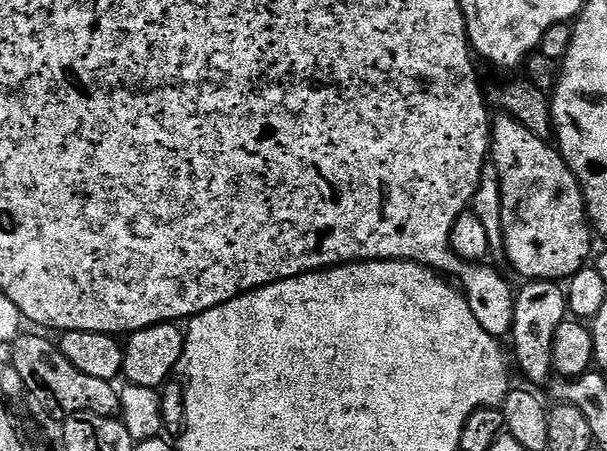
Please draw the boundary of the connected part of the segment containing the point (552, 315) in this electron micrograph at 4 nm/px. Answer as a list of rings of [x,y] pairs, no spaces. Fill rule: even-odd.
[[[524,280],[522,284],[523,286],[518,286],[515,295],[509,342],[511,341],[511,349],[515,352],[514,368],[516,365],[520,375],[525,380],[532,381],[527,383],[535,386],[552,376],[553,339],[557,335],[557,327],[561,327],[561,323],[569,317],[567,295],[564,286],[557,281]]]

